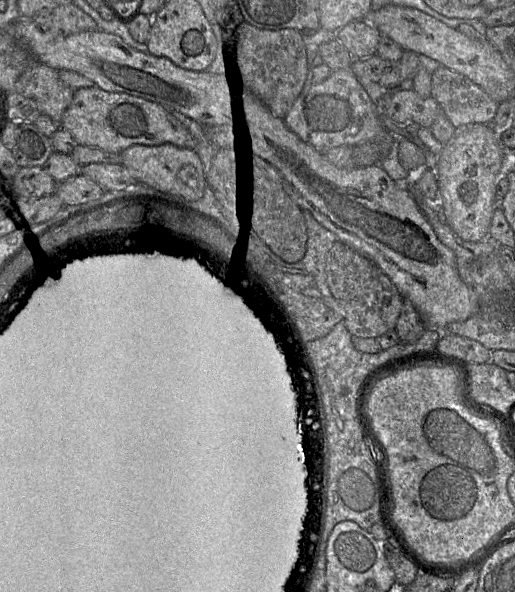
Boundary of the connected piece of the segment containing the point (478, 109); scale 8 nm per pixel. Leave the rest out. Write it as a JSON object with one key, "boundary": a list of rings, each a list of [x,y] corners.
{"boundary":[[[442,65],[431,75],[431,97],[455,128],[473,124],[491,124],[499,106],[469,78]]]}

